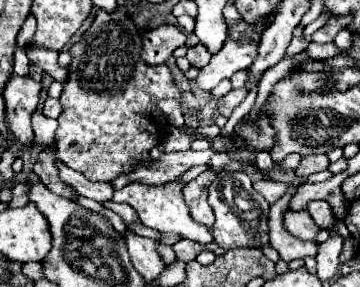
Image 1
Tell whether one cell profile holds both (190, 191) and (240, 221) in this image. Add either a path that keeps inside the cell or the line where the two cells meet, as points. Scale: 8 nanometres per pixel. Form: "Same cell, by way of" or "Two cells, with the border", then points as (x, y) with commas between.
Two cells, with the border (211, 227), (215, 222), (215, 214), (208, 202), (208, 188), (216, 179), (217, 170)

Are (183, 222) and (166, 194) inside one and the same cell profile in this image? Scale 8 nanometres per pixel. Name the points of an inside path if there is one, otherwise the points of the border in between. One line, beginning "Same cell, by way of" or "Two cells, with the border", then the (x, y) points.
Same cell, by way of (171, 208)

